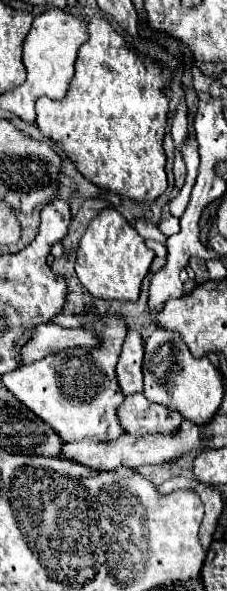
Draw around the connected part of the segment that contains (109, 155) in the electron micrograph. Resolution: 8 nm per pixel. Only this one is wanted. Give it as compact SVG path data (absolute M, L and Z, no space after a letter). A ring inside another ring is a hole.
M93 17L87 29L89 39L77 53L75 75L69 83L71 89L67 89L67 95L61 101L53 101L49 97L37 99L35 125L47 139L55 141L59 149L73 161L75 169L99 189L125 195L137 203L153 203L167 189L163 135L169 99L165 97L163 87L171 81L173 73L161 69L145 55L127 49L123 37L117 35L105 19Z

